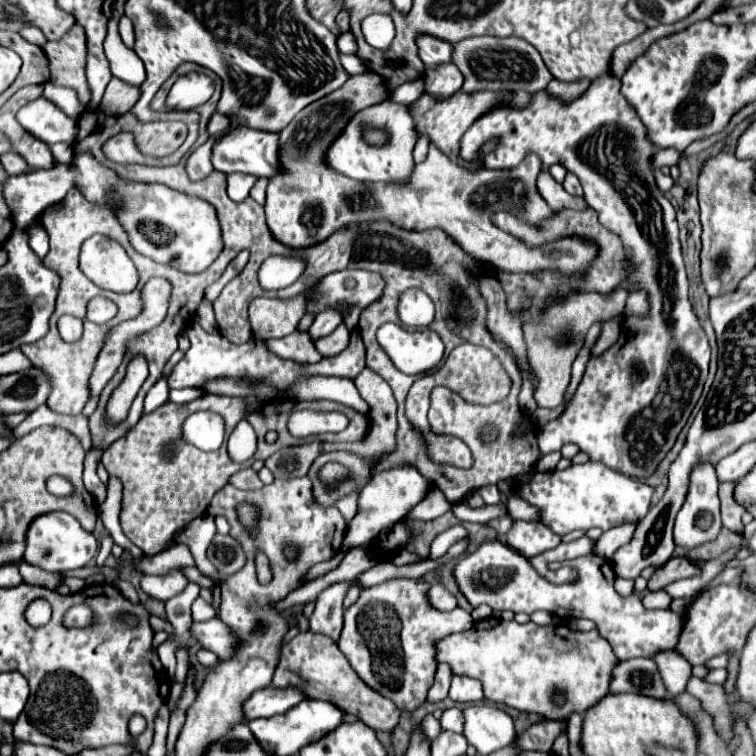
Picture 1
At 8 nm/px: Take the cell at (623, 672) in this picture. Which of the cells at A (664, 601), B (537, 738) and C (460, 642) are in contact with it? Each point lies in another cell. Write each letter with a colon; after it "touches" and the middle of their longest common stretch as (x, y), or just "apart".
A: apart
B: apart
C: touches (610, 676)

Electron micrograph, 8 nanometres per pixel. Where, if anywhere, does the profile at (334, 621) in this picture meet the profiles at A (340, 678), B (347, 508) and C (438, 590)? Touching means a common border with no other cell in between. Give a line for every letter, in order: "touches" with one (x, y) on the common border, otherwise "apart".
A: touches (324, 634)
B: apart
C: apart

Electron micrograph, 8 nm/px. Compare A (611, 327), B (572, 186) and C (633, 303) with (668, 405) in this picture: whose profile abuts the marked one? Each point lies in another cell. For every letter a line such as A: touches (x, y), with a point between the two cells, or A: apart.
A: touches (614, 342)
B: touches (579, 180)
C: touches (649, 304)

